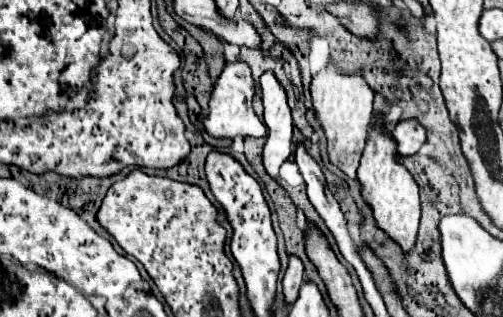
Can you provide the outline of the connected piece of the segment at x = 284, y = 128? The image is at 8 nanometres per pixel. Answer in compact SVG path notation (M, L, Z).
M267 70L259 78L263 106L265 106L265 126L267 126L267 144L263 150L265 170L279 178L281 164L291 156L293 148L293 118L287 102L287 92L277 80L277 76Z

